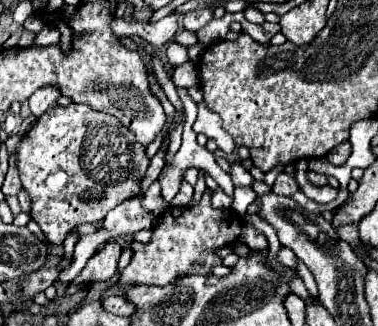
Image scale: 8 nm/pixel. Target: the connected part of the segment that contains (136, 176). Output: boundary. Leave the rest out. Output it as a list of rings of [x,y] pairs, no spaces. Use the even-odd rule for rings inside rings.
[[[70,103],[66,107],[50,107],[50,111],[42,113],[34,127],[22,137],[16,149],[16,167],[20,173],[20,181],[32,197],[30,217],[40,225],[46,239],[56,245],[66,239],[72,227],[80,223],[98,223],[118,203],[134,197],[148,165],[150,159],[146,157],[144,147],[134,139],[132,131],[122,127],[118,119],[104,113],[94,113],[90,107],[78,103]]]

